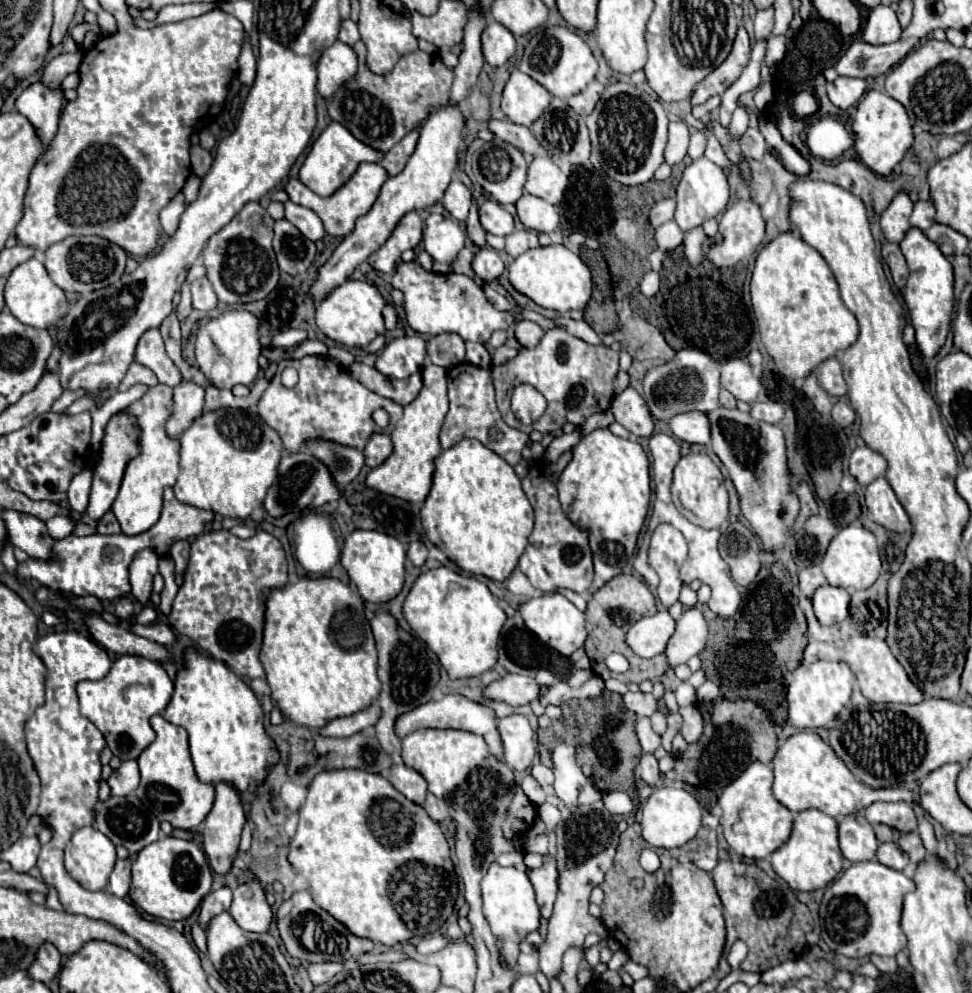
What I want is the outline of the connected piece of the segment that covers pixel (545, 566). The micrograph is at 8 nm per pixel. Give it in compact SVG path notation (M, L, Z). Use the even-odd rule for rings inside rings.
M566 451L560 455L556 463L542 463L530 467L530 473L526 479L522 479L522 489L528 497L528 501L534 507L534 531L528 537L526 553L520 557L520 571L530 579L532 587L538 591L556 591L560 587L572 589L576 593L586 593L592 585L592 551L588 547L588 533L578 529L566 515L562 513L556 483L560 479L560 473L572 459L572 453Z

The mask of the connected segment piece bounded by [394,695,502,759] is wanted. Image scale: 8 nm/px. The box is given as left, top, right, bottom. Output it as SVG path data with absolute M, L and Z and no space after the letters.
M446 695L440 701L428 701L428 703L416 707L412 711L400 715L396 719L394 731L402 739L402 737L410 735L412 731L418 731L424 727L430 727L430 729L466 729L466 731L472 731L472 733L484 737L490 753L496 755L498 759L502 759L502 747L500 747L500 735L498 735L498 721L496 719L498 717L494 715L494 711L490 707L486 707L484 703L474 703L462 695Z

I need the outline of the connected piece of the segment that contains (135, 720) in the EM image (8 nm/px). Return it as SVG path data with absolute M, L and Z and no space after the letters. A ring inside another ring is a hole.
M122 655L114 661L112 669L104 679L78 683L80 713L98 727L98 731L106 739L106 745L120 761L138 759L144 747L148 747L148 743L156 739L156 733L150 727L148 719L166 709L172 691L174 691L174 683L158 661L150 661L140 655ZM134 685L152 687L152 699L138 699Z

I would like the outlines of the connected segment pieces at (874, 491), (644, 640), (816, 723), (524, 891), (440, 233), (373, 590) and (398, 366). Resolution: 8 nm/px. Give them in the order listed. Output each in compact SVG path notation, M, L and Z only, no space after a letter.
M884 477L872 481L866 487L866 507L868 507L868 517L874 523L886 527L888 531L904 533L912 527L908 513L904 511L904 507L896 499L892 487Z
M658 611L656 615L644 617L632 625L628 631L628 645L640 657L654 657L664 653L668 639L672 637L676 621L668 611Z
M816 661L812 665L800 665L792 673L792 681L786 691L788 701L788 721L796 729L818 729L830 723L842 707L848 703L854 685L854 675L846 663L836 661Z
M492 863L488 867L488 873L480 881L480 889L482 889L482 913L490 923L492 933L504 943L502 955L510 961L510 965L514 965L520 953L518 945L522 937L530 931L536 931L540 923L540 909L534 899L530 877L526 871L520 871L516 867L502 867L498 863Z
M436 213L426 219L424 249L428 251L432 261L452 265L452 261L458 257L460 249L464 247L464 241L466 235L454 219Z
M356 529L342 547L342 567L348 571L350 583L356 585L362 599L370 603L382 603L396 597L404 585L404 561L406 547L392 535L380 531Z
M420 335L396 337L376 359L376 369L390 379L406 379L420 369L426 359L426 341Z

